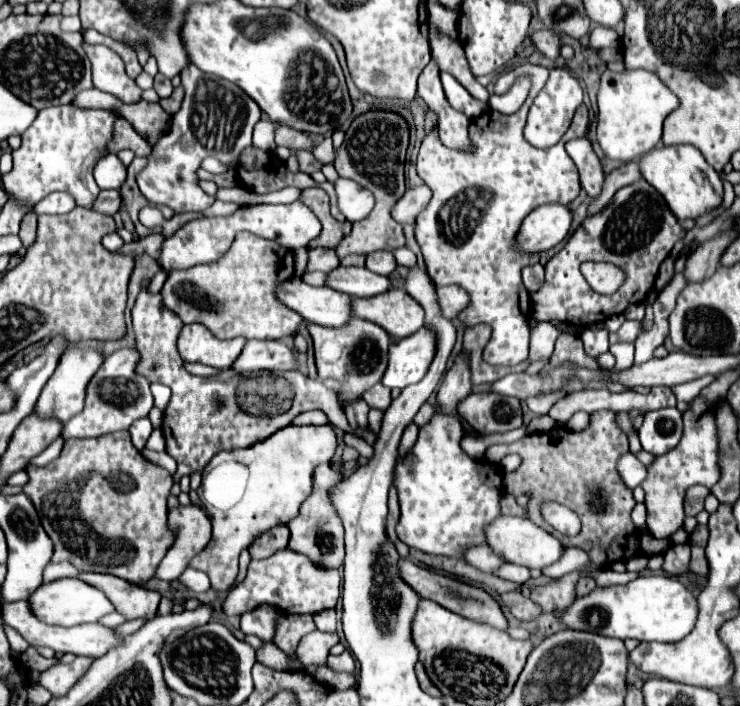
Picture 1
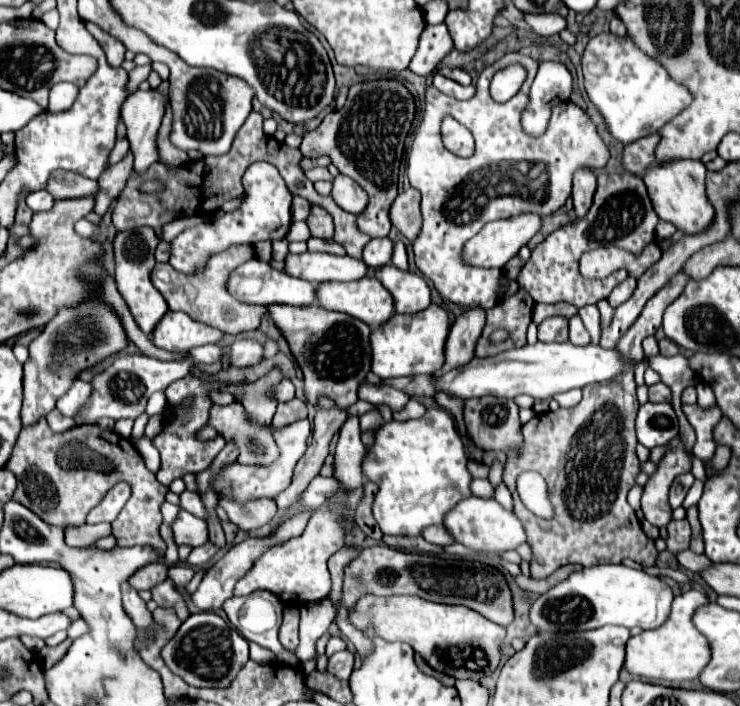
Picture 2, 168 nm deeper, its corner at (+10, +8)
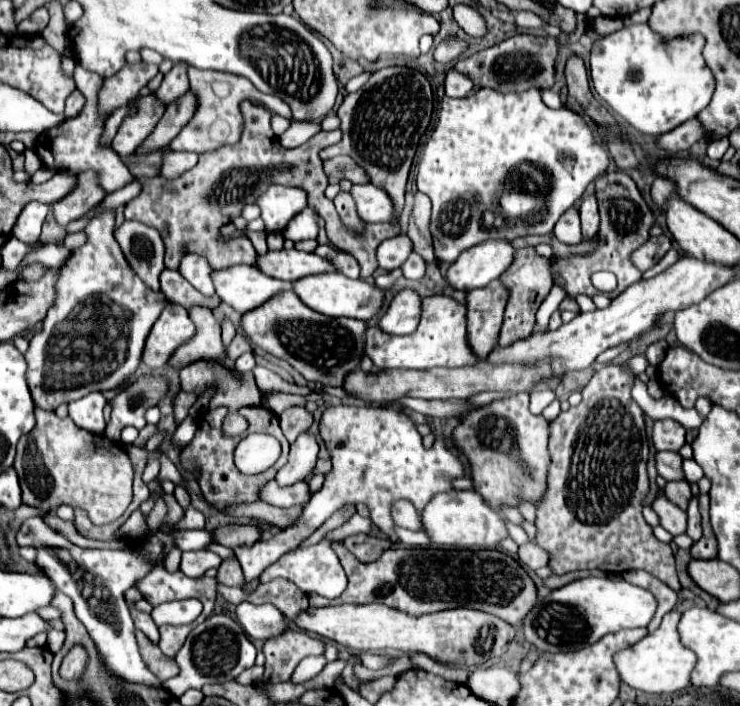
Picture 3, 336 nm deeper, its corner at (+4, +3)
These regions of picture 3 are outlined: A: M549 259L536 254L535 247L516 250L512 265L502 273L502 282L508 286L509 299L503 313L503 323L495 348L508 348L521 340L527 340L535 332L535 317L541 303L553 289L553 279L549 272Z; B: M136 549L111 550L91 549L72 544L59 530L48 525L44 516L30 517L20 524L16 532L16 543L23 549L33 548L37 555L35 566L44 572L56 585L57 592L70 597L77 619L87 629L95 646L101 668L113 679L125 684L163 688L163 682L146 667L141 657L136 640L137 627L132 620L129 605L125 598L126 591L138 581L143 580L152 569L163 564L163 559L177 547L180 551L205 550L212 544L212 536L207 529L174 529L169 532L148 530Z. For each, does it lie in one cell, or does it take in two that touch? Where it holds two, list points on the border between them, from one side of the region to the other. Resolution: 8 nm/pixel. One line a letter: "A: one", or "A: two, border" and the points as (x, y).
A: one
B: one

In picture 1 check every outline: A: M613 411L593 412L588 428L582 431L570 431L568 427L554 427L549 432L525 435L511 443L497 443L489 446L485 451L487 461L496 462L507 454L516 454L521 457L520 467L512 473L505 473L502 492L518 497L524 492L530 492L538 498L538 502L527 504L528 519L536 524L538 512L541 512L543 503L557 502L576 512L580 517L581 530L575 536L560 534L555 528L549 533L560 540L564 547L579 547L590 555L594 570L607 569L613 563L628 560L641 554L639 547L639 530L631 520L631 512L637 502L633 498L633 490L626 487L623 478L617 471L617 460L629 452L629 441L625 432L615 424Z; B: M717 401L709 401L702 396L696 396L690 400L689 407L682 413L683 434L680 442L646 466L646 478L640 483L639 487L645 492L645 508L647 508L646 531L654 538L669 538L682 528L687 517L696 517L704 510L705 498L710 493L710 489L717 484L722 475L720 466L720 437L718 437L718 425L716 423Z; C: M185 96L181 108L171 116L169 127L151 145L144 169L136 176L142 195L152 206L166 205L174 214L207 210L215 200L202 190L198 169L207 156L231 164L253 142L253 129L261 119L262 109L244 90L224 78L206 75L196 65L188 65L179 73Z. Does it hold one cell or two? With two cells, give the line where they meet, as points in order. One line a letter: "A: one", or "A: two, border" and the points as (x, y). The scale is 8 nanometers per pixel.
A: one
B: two, border (709, 489), (705, 485), (697, 484), (692, 485), (685, 492), (683, 510), (686, 515)
C: one

